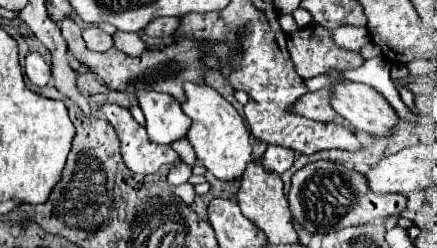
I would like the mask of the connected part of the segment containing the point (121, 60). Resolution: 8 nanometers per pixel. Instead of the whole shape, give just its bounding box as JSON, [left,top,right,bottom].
[60,18,204,102]

